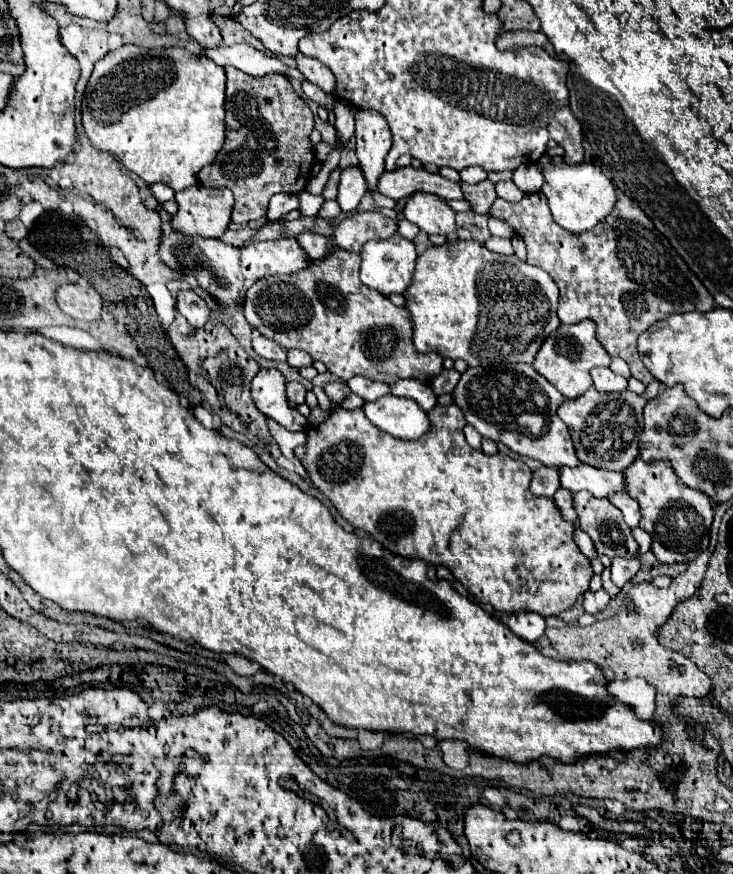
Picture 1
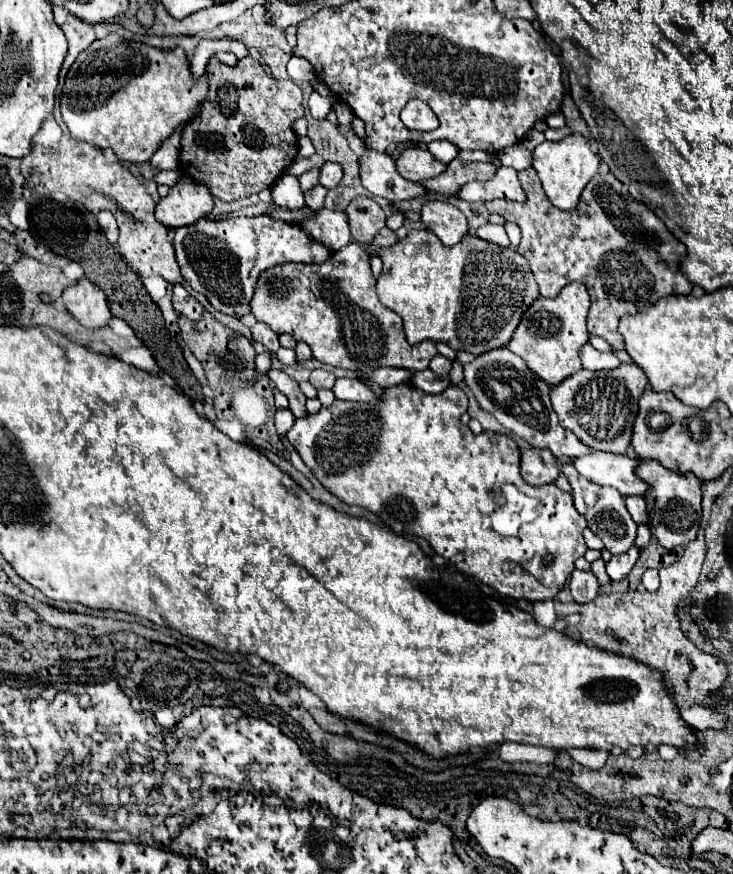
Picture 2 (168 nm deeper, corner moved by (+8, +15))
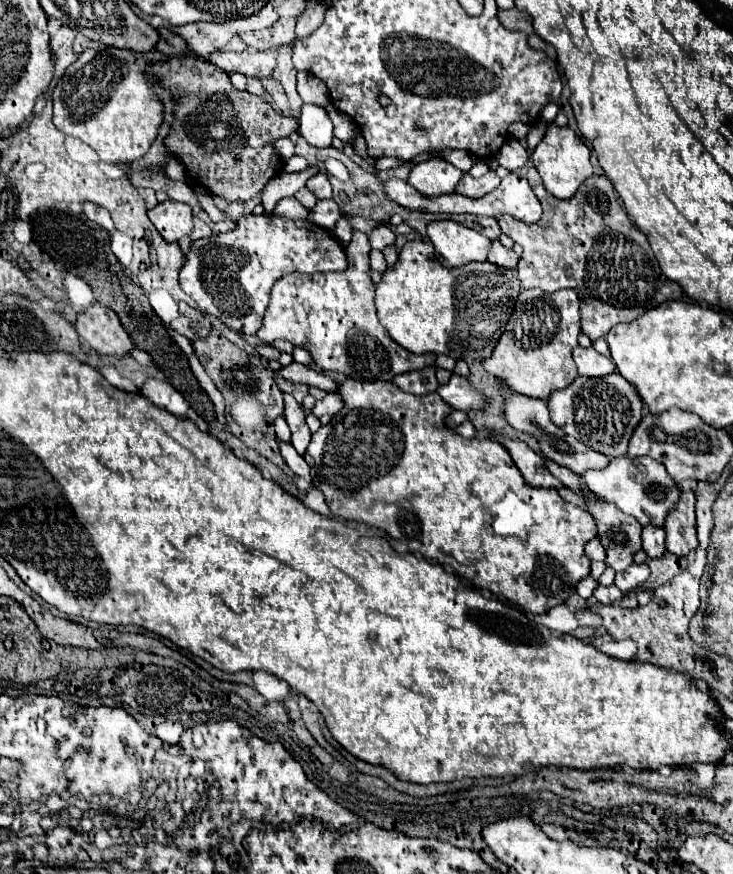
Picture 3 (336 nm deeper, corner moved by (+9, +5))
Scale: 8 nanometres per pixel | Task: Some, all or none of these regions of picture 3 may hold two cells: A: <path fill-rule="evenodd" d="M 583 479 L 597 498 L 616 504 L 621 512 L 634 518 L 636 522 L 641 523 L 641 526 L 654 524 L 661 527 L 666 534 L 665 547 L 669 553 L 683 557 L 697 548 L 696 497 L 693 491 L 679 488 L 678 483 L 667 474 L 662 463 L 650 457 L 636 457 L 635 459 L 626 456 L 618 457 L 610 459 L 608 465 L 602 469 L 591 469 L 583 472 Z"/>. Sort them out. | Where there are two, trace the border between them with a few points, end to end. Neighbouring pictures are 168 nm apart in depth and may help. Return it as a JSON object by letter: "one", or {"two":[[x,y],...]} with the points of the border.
{"A":{"two":[[678,487],[678,499],[666,513],[662,527]]}}

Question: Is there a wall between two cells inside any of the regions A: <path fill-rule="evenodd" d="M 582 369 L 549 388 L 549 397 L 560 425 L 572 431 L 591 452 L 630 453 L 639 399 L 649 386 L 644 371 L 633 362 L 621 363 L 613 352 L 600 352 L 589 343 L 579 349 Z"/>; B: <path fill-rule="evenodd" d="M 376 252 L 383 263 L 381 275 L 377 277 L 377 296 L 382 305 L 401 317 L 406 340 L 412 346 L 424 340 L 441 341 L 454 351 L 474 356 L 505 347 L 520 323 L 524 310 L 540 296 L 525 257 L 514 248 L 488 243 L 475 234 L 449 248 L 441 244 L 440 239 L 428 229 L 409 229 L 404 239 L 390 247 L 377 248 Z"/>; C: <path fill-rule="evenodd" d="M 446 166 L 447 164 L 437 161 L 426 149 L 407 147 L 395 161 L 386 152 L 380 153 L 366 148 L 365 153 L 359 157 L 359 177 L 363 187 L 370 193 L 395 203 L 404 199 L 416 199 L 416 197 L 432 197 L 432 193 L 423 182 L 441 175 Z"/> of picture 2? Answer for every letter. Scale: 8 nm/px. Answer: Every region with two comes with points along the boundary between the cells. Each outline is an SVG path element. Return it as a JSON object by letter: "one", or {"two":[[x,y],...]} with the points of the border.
{"A":{"two":[[620,362],[613,368],[597,371],[582,368]]},"B":"one","C":{"two":[[395,161],[395,167],[401,176],[408,180],[422,182]]}}

